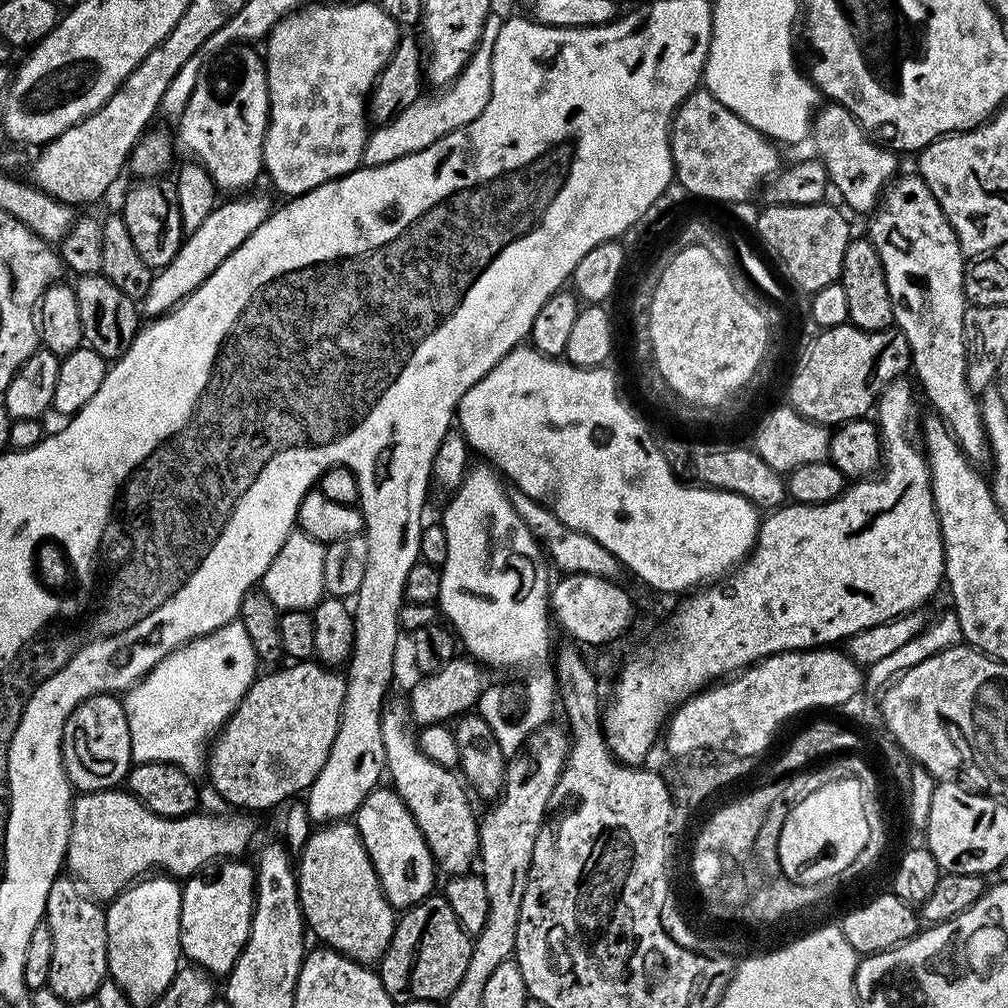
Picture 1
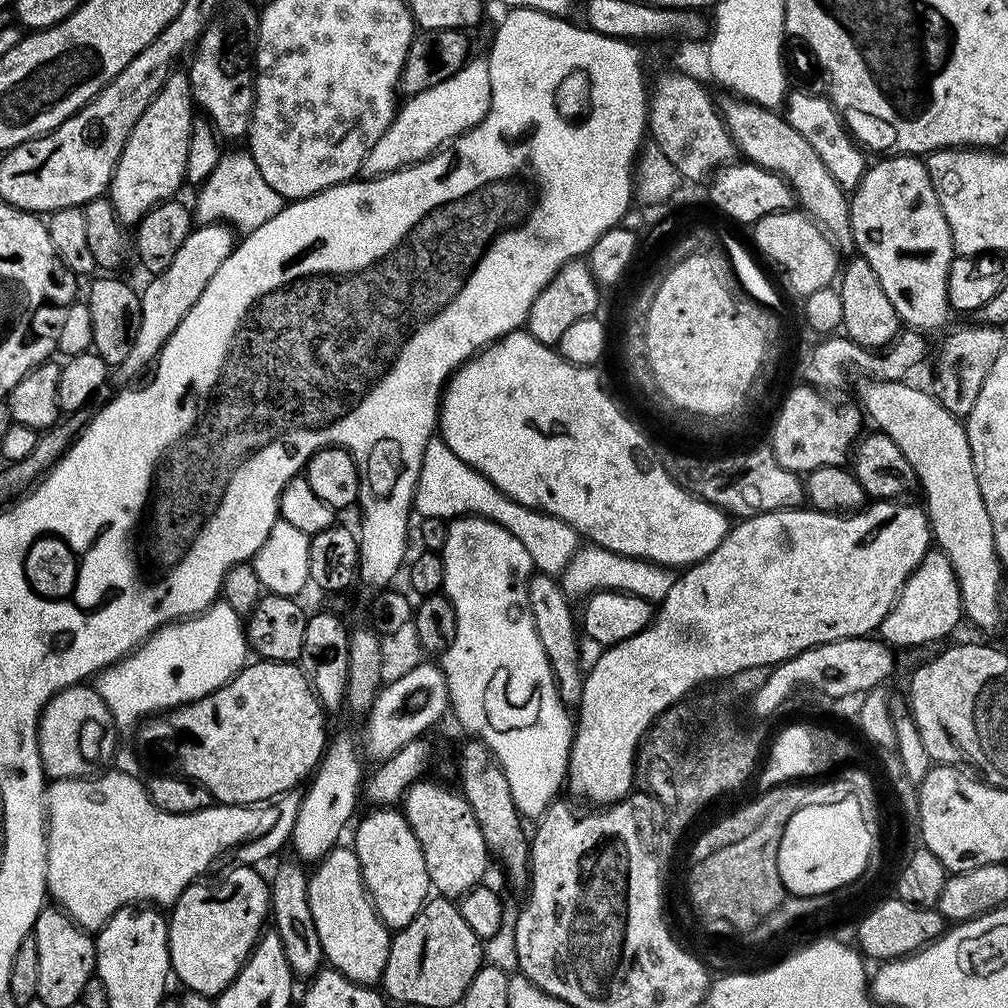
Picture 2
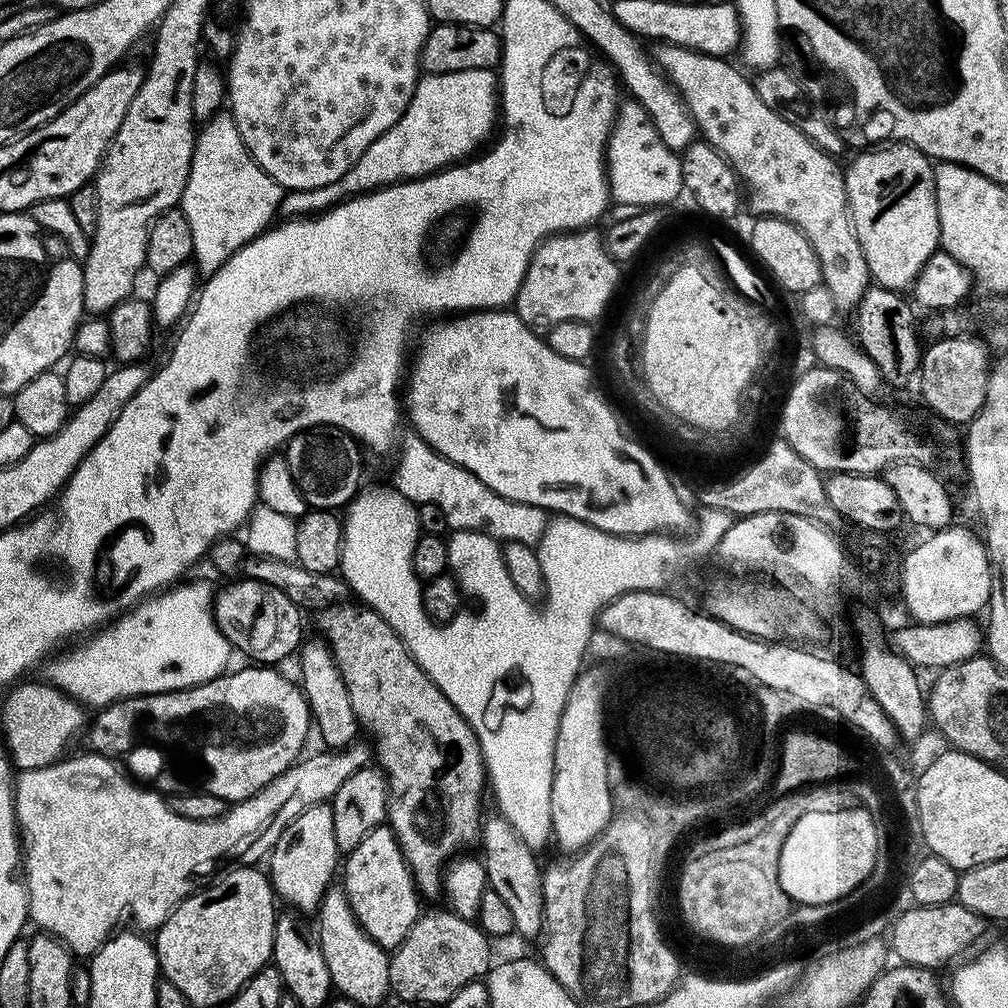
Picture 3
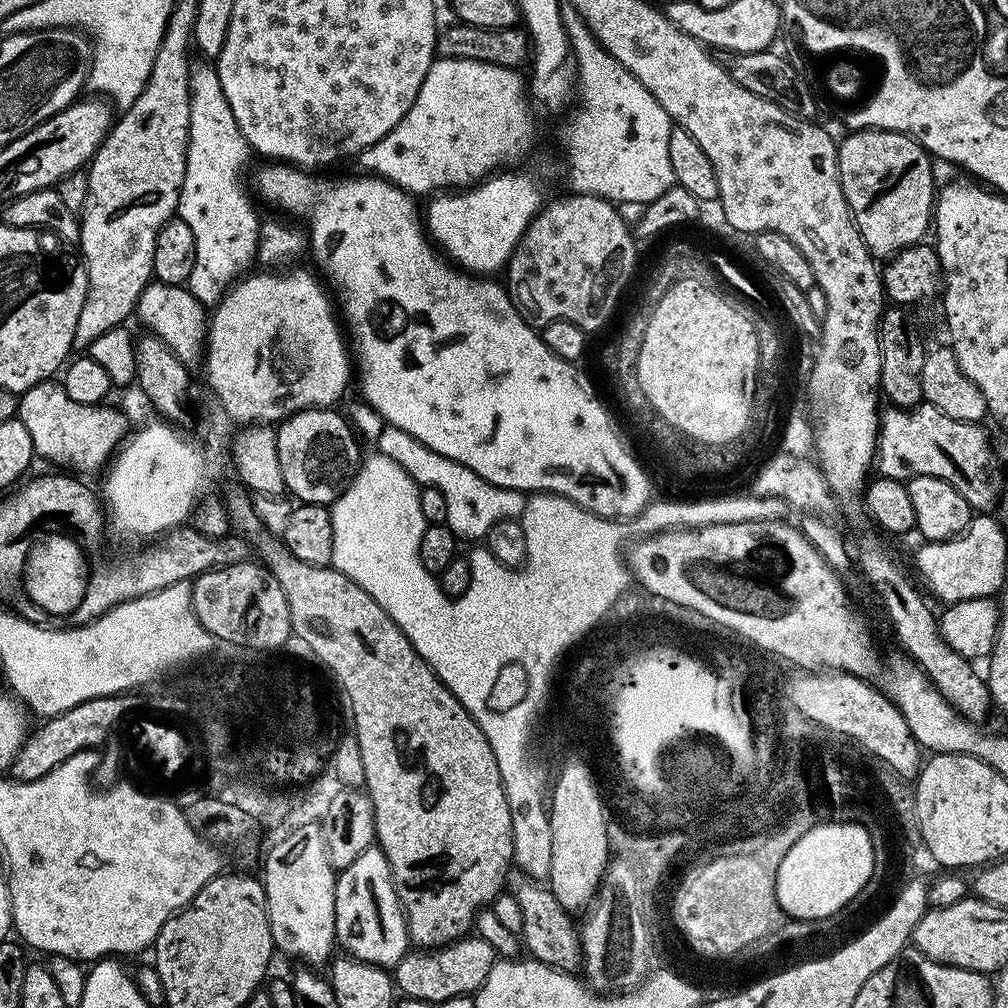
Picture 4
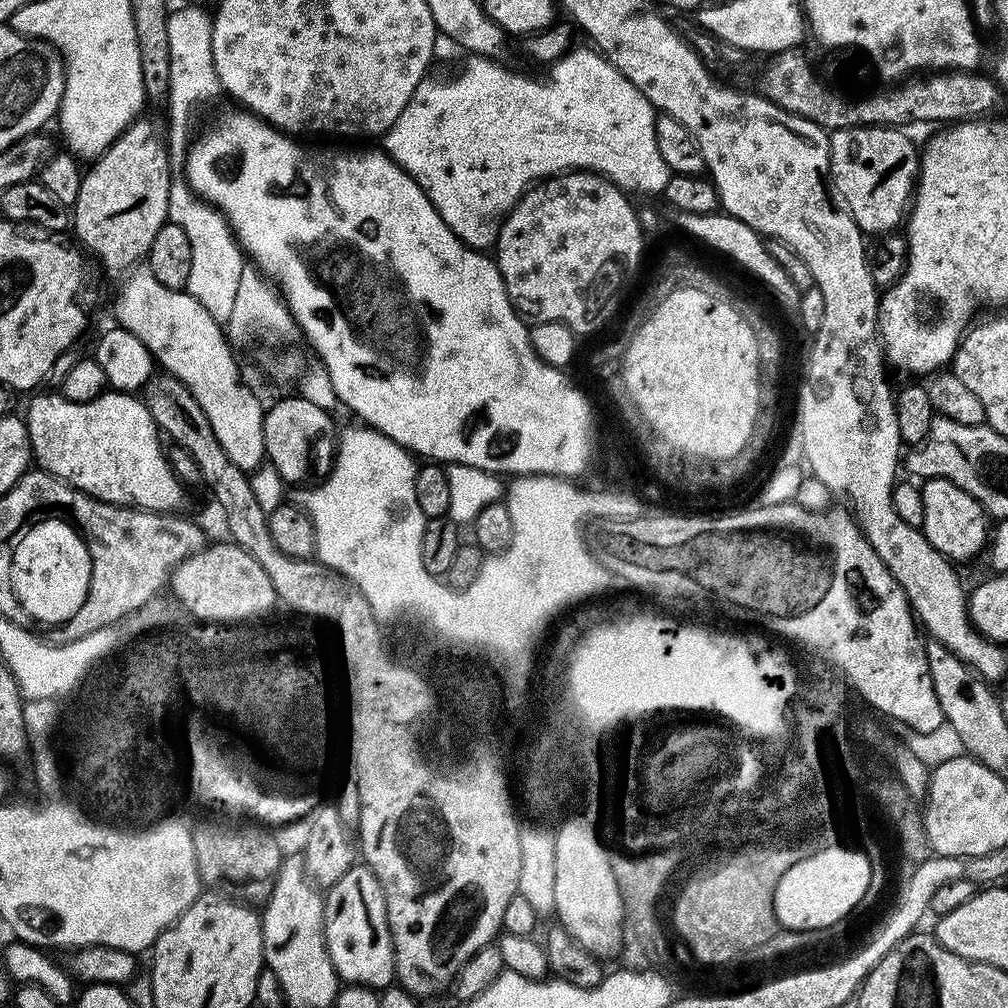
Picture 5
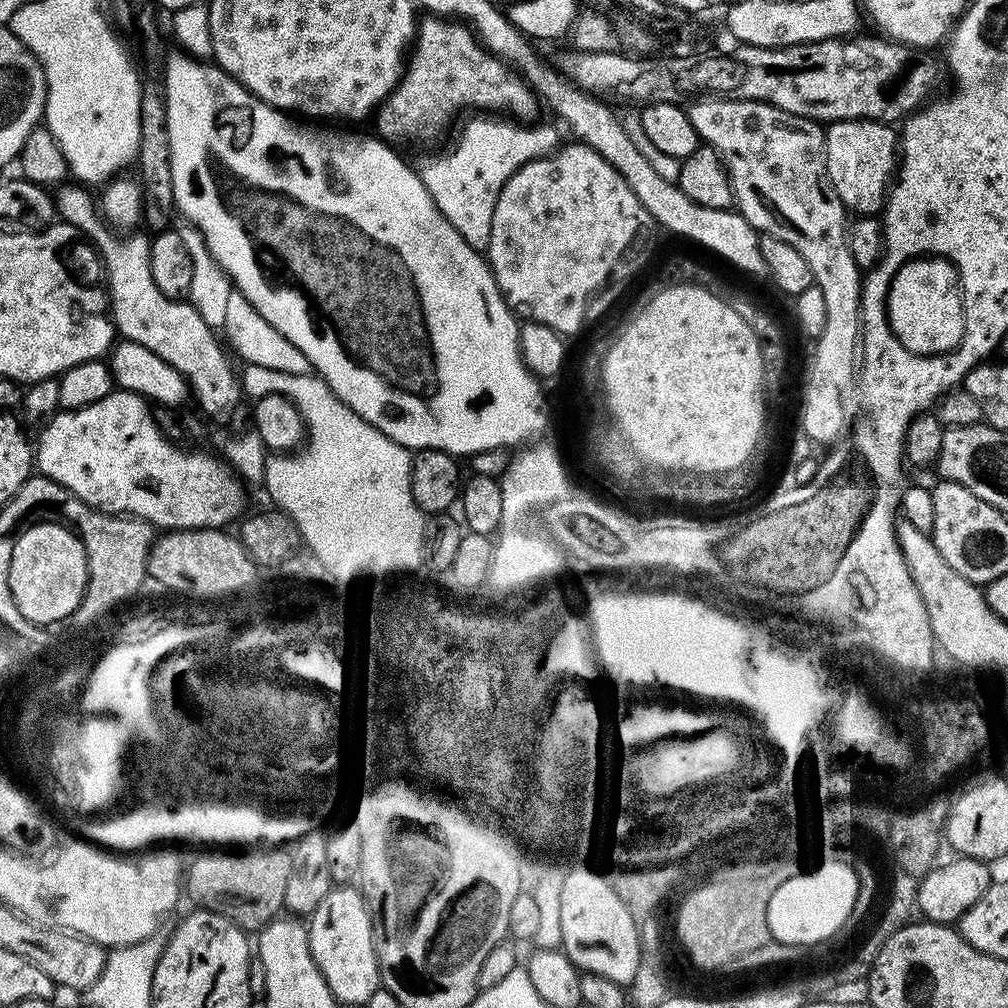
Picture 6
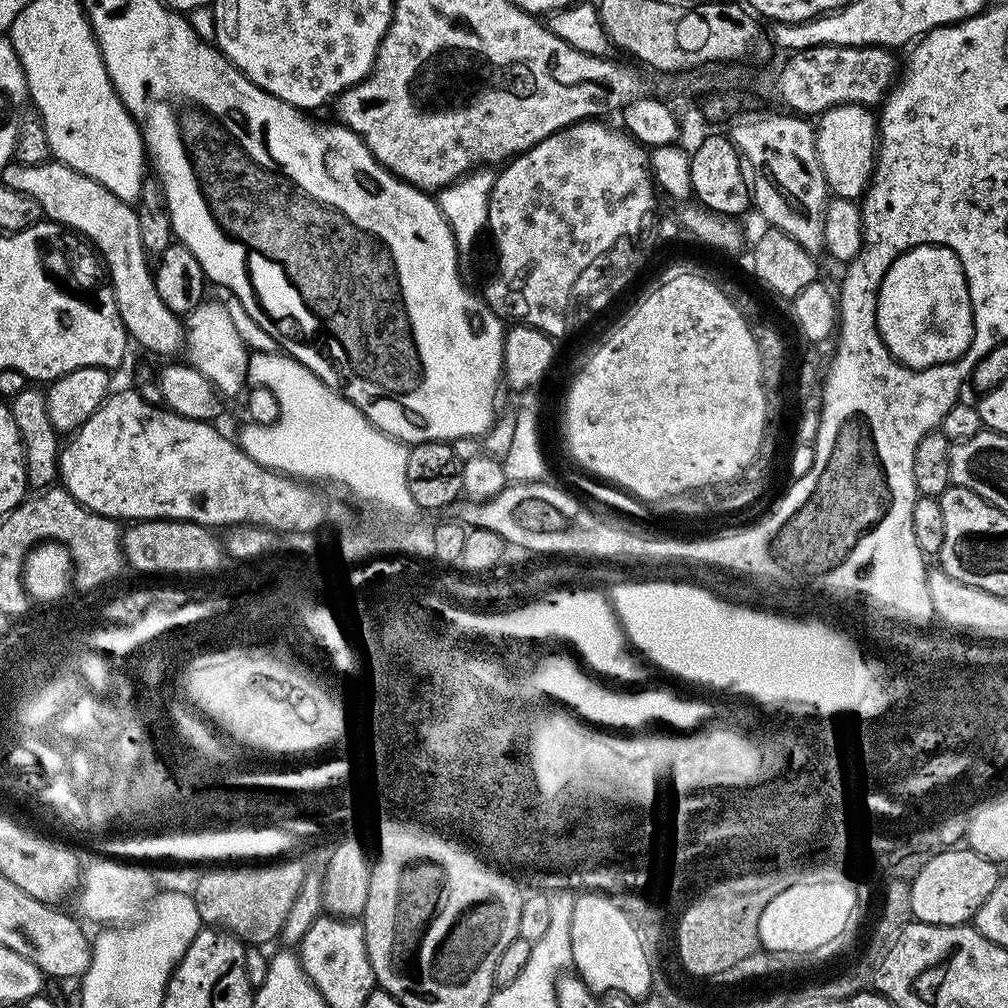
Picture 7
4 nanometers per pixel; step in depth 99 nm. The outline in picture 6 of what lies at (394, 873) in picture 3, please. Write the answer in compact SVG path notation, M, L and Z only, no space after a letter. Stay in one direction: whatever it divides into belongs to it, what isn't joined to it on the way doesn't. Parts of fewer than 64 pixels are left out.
M333 886L330 894L318 902L318 910L314 910L307 921L308 941L310 942L310 954L322 974L326 978L326 986L330 986L332 996L337 1005L360 1004L366 1006L370 998L381 988L380 963L376 953L376 935L372 925L372 915L368 909L368 902L364 899L363 891L353 886Z

